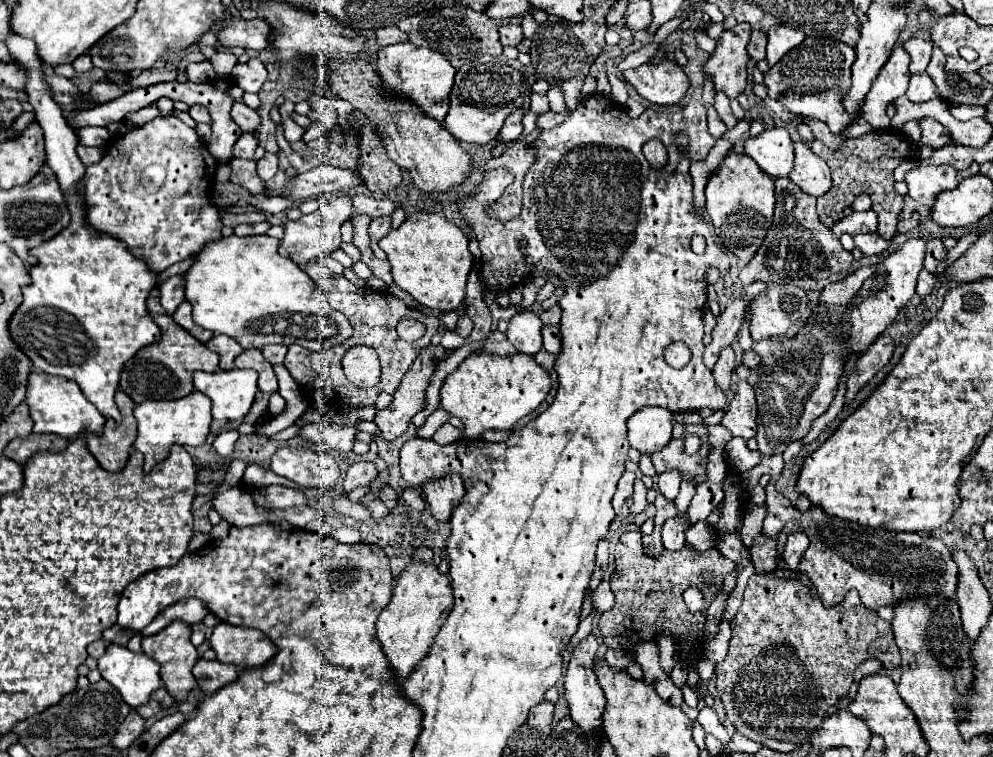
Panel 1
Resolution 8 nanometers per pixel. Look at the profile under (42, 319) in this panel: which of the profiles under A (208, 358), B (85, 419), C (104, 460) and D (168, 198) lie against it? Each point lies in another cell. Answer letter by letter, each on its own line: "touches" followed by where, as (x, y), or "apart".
A: touches (141, 348)
B: touches (79, 389)
C: touches (117, 408)
D: touches (108, 233)

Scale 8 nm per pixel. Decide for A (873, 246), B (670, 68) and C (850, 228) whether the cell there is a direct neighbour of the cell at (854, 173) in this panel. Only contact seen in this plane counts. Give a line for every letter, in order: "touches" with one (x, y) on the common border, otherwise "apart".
A: touches (883, 237)
B: apart
C: touches (877, 218)

